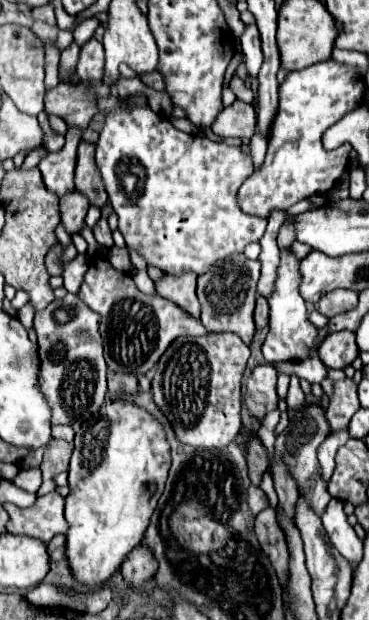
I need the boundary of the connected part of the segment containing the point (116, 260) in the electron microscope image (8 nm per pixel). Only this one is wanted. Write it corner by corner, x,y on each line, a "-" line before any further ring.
113,246
109,251
108,260
111,265
119,271
126,273
131,273
133,271
133,265
126,247
119,248

